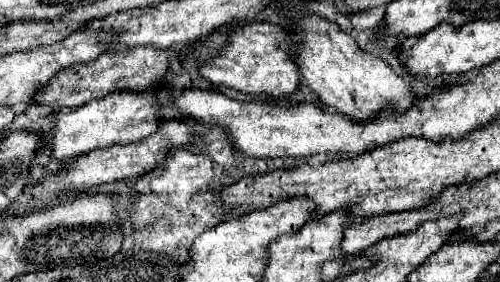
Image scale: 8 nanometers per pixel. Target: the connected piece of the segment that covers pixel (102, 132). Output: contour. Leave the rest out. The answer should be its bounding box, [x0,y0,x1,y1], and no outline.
[51,92,157,160]

